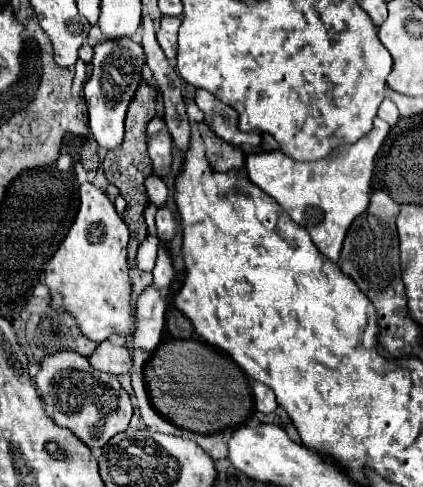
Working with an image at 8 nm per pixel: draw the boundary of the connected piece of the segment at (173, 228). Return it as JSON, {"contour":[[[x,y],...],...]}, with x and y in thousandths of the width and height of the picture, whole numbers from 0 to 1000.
{"contour":[[[376,425],[366,454],[371,454],[371,487],[381,495],[404,495],[418,478],[418,462],[423,462],[414,437],[400,425]]]}

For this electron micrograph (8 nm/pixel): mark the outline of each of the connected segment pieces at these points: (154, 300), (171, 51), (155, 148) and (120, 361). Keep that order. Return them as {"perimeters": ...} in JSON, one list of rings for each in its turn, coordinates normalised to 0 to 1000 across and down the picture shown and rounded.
{"perimeters":[[[[348,585],[338,602],[324,614],[319,626],[319,684],[314,700],[324,717],[348,717],[362,721],[385,684],[385,663],[390,663],[390,614],[366,585]]],[[[381,35],[381,55],[371,64],[371,84],[400,125],[414,121],[418,109],[418,60],[428,51],[423,35]]],[[[362,240],[348,253],[348,298],[352,298],[348,314],[362,331],[362,355],[371,363],[390,363],[404,351],[404,335],[409,335],[409,322],[404,322],[409,290],[381,240]]],[[[258,700],[234,704],[229,725],[220,725],[220,737],[210,737],[225,758],[262,766],[262,770],[286,770],[286,766],[305,766],[314,754],[314,737],[300,713],[281,713],[281,708],[262,708]]]]}

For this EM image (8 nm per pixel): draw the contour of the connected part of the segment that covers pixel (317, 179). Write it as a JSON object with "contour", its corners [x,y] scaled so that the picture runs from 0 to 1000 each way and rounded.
{"contour":[[[891,240],[882,265],[863,281],[835,298],[797,302],[754,331],[693,331],[669,310],[617,310],[584,318],[579,343],[589,368],[645,405],[702,462],[726,470],[735,495],[773,532],[797,540],[825,462],[872,425],[887,318],[920,265],[924,261]]]}

